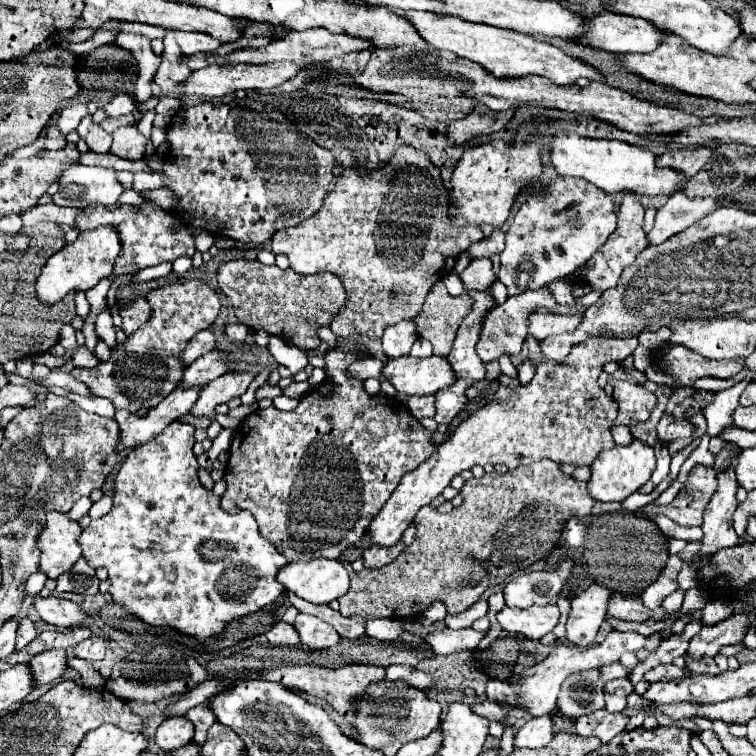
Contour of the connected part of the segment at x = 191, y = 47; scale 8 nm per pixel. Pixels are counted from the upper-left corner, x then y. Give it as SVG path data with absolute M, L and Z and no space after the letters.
M176 31L176 41L184 55L200 55L200 53L212 53L220 47L220 41L206 35L206 33L184 33Z

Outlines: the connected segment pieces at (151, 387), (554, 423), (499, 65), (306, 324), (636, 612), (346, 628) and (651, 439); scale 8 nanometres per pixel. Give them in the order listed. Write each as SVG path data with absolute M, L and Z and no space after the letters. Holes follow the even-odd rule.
M190 279L186 281L186 285L166 285L162 289L150 291L148 301L152 305L150 321L144 323L136 333L132 333L124 345L114 347L112 357L106 363L100 363L92 369L72 369L74 379L84 383L92 391L92 395L110 399L116 409L124 409L126 403L128 407L132 407L130 411L152 409L172 389L176 389L184 373L184 365L178 359L180 351L198 331L208 329L220 311L220 299L216 291L200 279ZM132 387L138 391L138 395L132 395Z
M592 337L588 343L576 345L572 349L572 353L568 355L566 363L554 363L554 361L540 363L536 367L534 379L526 387L520 387L520 385L516 389L498 387L492 403L480 407L466 421L462 421L458 425L458 429L452 433L452 437L446 443L438 445L438 451L434 453L434 457L430 457L418 469L414 469L414 471L410 471L402 477L400 485L396 487L392 497L386 501L386 505L380 509L380 513L372 519L372 523L366 531L366 535L370 537L370 543L374 547L396 545L400 541L402 533L410 527L416 513L424 505L430 505L432 499L436 495L440 495L456 475L460 475L466 469L472 469L474 465L484 467L486 463L492 463L492 465L504 463L508 469L516 469L520 465L530 465L538 459L550 459L558 465L590 467L602 449L612 449L614 447L614 439L612 439L610 429L614 427L616 409L618 409L616 401L612 397L608 397L598 387L596 379L598 379L604 363L624 361L628 355L634 353L636 347L638 347L636 337L626 337L626 339L620 339L620 337Z
M390 9L390 11L398 13L400 17L406 17L416 27L418 35L434 49L446 49L446 51L456 53L462 59L478 63L498 79L540 75L540 77L548 77L556 85L572 85L578 77L586 77L590 81L604 81L604 77L594 67L582 63L580 59L568 57L558 47L536 41L530 35L522 35L522 33L516 33L510 29L498 29L498 27L490 27L490 25L478 25L478 23L462 21L458 17L436 15L436 13L428 13L428 11L410 11L410 13L406 13L402 9Z
M238 259L220 265L218 285L234 303L234 313L242 325L252 331L264 329L268 335L276 335L302 351L316 351L320 347L318 329L328 327L346 305L346 289L330 271L304 277L292 269L282 271L276 265Z
M612 593L610 601L608 601L608 615L614 619L622 619L622 621L662 621L668 619L662 613L662 607L656 611L650 611L642 605L640 599L630 599L630 597L622 597L618 593Z
M288 593L288 601L298 609L298 611L304 611L304 613L310 613L326 623L330 623L340 637L346 637L346 639L360 639L360 637L366 637L366 625L364 623L358 623L354 619L346 619L342 617L338 611L330 609L328 605L314 605L314 603L308 603L300 597L296 597L294 593Z
M657 385L658 389L655 392L657 396L657 407L655 407L648 420L642 423L636 423L630 426L630 430L634 437L638 438L642 442L654 447L659 441L660 438L657 433L657 424L663 416L669 398L664 394L663 390L666 388L666 385Z

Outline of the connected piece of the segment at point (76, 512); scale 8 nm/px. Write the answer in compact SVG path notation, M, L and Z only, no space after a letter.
M82 497L66 515L70 517L70 519L74 519L74 521L82 521L82 517L90 511L90 507L92 507L92 501L90 501L90 497Z

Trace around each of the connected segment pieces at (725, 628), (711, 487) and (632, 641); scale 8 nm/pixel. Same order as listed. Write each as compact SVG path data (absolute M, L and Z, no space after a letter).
M752 613L732 615L732 617L724 619L722 623L716 623L712 627L704 627L702 631L698 631L690 639L686 655L692 659L714 657L720 653L720 647L740 643L744 639L744 631L746 631L750 619L752 619Z
M696 465L689 474L686 487L676 495L674 503L656 505L654 501L650 501L642 507L644 515L666 515L682 527L702 525L704 509L717 490L714 474L714 470L708 470L704 465Z
M612 631L600 645L594 645L594 647L588 647L588 649L578 649L578 647L566 645L566 643L554 645L554 653L550 657L546 657L544 661L540 661L532 667L526 667L518 677L512 677L510 683L508 681L494 681L494 679L488 681L486 697L488 697L488 701L500 703L500 705L522 707L532 717L546 715L556 707L556 697L560 693L562 681L570 675L570 671L578 673L578 671L588 671L588 669L594 669L594 667L616 663L624 651L638 651L638 649L644 647L644 643L646 643L646 637L640 635L640 633Z

